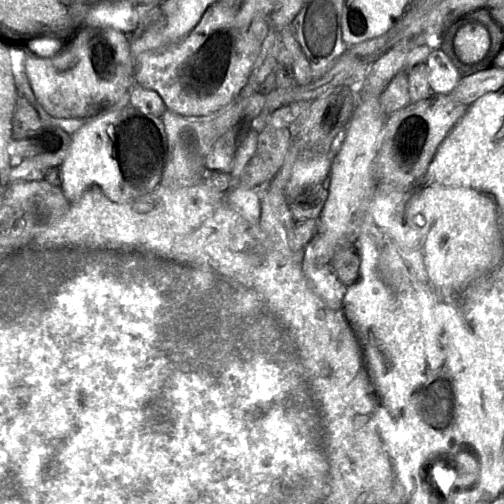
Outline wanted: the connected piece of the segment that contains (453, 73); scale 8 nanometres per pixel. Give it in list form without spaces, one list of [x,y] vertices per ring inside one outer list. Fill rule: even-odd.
[[[436,48],[428,56],[426,64],[432,92],[450,95],[462,78],[453,61],[444,51]]]

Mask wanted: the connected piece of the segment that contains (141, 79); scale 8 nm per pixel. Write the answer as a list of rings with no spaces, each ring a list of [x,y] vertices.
[[[217,1],[182,41],[138,55],[135,84],[156,91],[168,110],[183,116],[207,117],[230,104],[247,83],[261,47],[238,26],[236,13]]]

